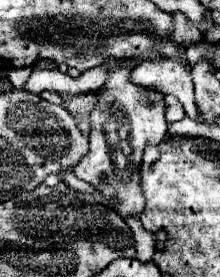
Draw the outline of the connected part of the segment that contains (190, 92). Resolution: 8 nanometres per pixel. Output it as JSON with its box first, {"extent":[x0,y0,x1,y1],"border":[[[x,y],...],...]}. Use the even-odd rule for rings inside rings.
{"extent":[132,58,200,122],"border":[[[168,58],[168,60],[154,60],[154,62],[140,62],[132,70],[132,82],[140,86],[150,86],[156,88],[162,94],[172,94],[176,96],[184,110],[186,116],[200,122],[198,108],[194,104],[194,86],[190,78],[190,66],[184,66],[186,60],[180,58]]]}

